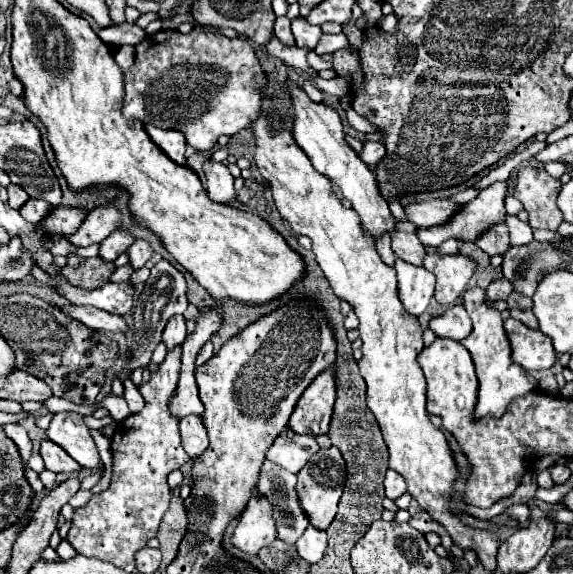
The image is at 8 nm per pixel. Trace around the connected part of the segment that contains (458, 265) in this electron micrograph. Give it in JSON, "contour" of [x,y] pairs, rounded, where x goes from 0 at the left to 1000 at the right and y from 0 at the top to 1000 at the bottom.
{"contour":[[[745,444],[738,465],[763,486],[759,521],[770,531],[791,531],[815,503],[818,486],[829,476],[829,455],[812,444]]]}

